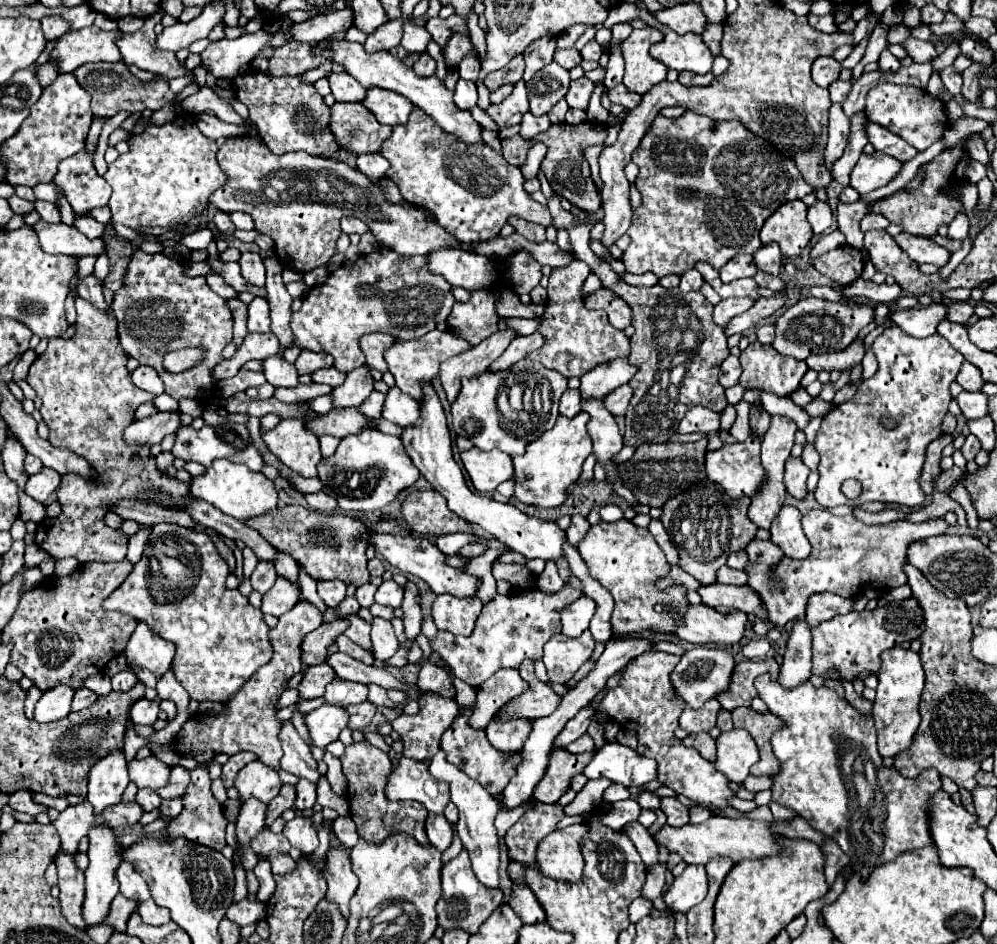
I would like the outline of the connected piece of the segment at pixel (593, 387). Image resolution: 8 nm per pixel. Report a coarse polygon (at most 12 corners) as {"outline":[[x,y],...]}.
{"outline":[[627,358],[599,364],[581,376],[581,394],[605,398],[639,368]]}

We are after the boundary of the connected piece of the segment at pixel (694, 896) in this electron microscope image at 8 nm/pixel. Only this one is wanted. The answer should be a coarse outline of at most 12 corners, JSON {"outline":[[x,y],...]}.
{"outline":[[687,866],[663,896],[687,912],[707,896],[703,866]]}

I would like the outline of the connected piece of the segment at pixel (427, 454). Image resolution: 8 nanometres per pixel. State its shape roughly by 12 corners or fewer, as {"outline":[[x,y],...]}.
{"outline":[[423,382],[401,440],[449,510],[527,560],[557,562],[555,522],[467,488],[447,420]]}

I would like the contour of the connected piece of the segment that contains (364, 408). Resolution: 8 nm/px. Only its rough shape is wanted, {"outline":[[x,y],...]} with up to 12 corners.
{"outline":[[373,390],[359,406],[365,416],[379,418],[383,392]]}

